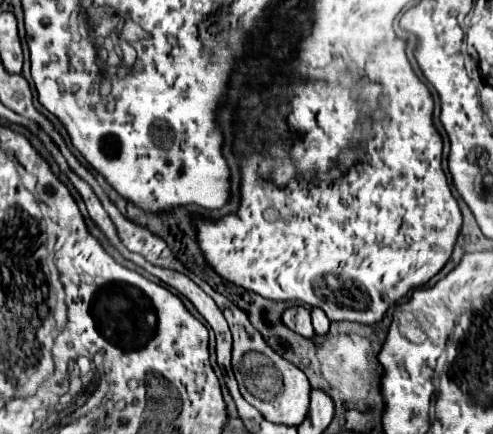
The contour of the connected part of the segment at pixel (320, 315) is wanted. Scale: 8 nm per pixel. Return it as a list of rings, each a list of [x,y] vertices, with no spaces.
[[[314,307],[310,313],[312,313],[312,325],[314,325],[316,335],[326,335],[330,329],[330,321],[328,321],[326,313],[320,307]]]

